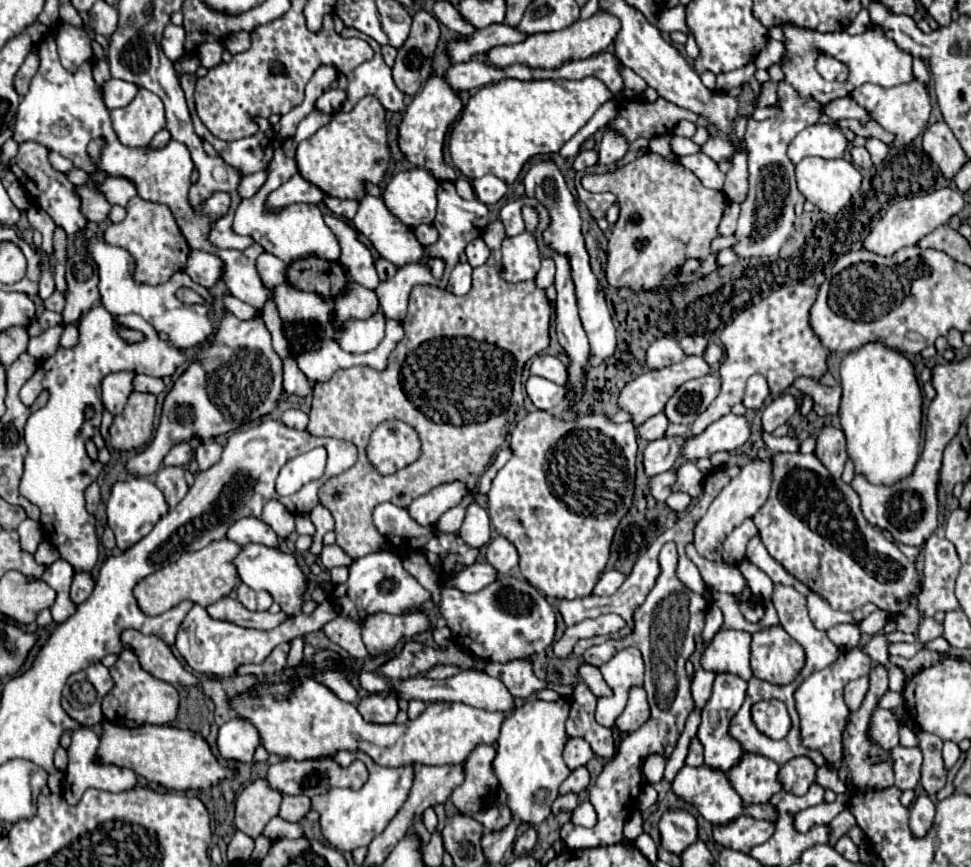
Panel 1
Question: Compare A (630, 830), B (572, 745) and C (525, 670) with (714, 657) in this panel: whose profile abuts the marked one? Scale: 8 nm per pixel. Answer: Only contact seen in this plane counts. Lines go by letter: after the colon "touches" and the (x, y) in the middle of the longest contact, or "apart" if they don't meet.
A: apart
B: apart
C: apart

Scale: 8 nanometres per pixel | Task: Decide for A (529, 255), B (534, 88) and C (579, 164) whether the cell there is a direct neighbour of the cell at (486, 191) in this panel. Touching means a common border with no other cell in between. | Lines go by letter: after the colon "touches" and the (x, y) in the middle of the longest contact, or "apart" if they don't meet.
A: apart
B: touches (494, 176)
C: apart

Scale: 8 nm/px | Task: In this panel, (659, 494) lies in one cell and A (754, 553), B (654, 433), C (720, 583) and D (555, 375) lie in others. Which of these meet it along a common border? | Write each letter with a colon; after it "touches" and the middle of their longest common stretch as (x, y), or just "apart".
A: apart
B: apart
C: apart
D: apart

